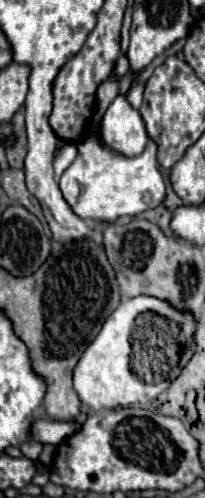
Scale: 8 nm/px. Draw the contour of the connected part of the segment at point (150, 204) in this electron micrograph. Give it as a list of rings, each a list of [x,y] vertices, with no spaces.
[[[84,140],[80,144],[80,152],[76,156],[76,160],[72,162],[72,166],[62,174],[60,178],[60,190],[66,198],[66,202],[72,206],[72,210],[80,216],[80,218],[92,218],[92,220],[102,220],[102,222],[112,222],[124,216],[136,216],[148,208],[156,208],[164,202],[166,198],[166,184],[164,184],[164,176],[160,172],[158,160],[156,160],[156,142],[148,142],[146,150],[138,156],[124,156],[120,152],[102,148],[98,144],[98,140]]]

